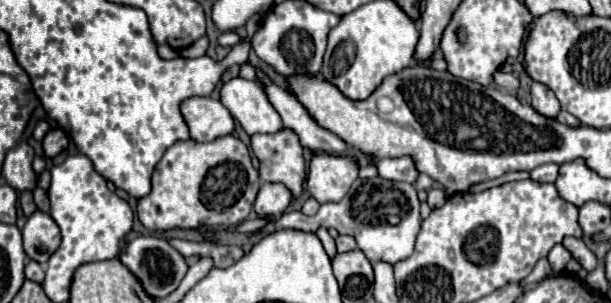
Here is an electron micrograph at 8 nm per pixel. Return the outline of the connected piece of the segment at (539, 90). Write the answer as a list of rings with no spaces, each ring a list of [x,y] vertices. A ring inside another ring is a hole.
[[[532,82],[532,106],[546,118],[556,118],[556,114],[560,112],[560,102],[556,100],[554,92],[550,88],[544,88],[544,84],[540,82]]]

